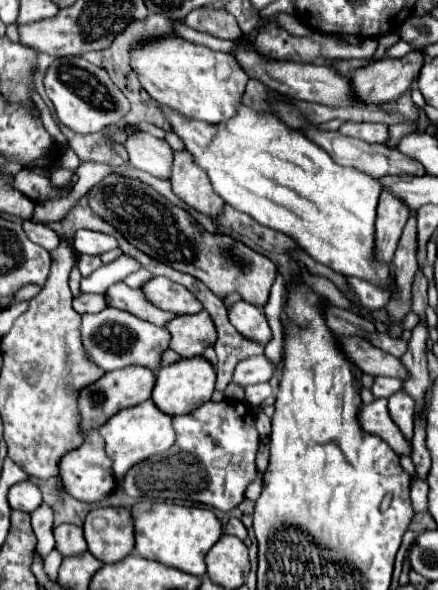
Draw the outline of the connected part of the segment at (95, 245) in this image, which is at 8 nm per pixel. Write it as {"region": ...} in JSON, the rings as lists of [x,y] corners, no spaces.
{"region":[[[78,230],[74,236],[74,244],[80,254],[90,254],[90,256],[108,252],[118,246],[114,236],[108,236],[102,232],[92,232],[92,230]]]}

